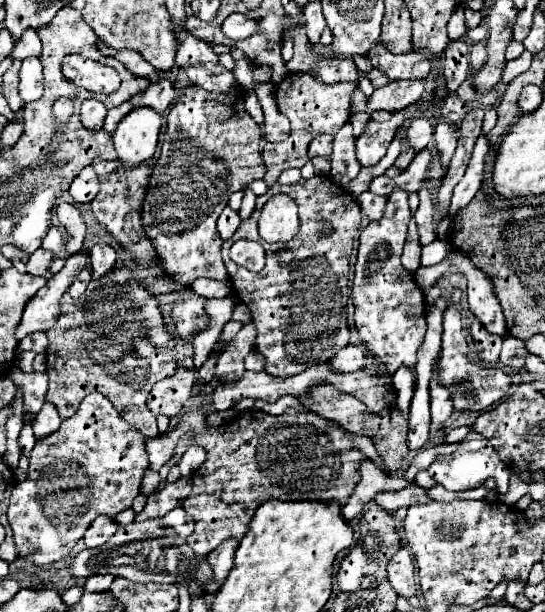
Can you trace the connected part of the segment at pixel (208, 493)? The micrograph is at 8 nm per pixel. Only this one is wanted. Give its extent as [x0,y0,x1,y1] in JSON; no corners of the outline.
[146,408,368,556]

